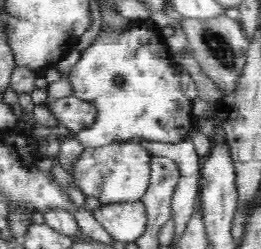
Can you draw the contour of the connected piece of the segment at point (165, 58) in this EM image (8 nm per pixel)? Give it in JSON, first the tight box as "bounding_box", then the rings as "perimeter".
{"bounding_box":[69,20,192,148],"perimeter":[[[149,20],[131,22],[125,32],[104,34],[81,53],[77,64],[69,72],[77,97],[95,103],[99,114],[93,126],[76,133],[75,139],[84,147],[97,148],[121,141],[177,142],[191,130],[192,101],[181,92],[180,79],[173,69],[173,59],[166,49],[165,37]]]}

